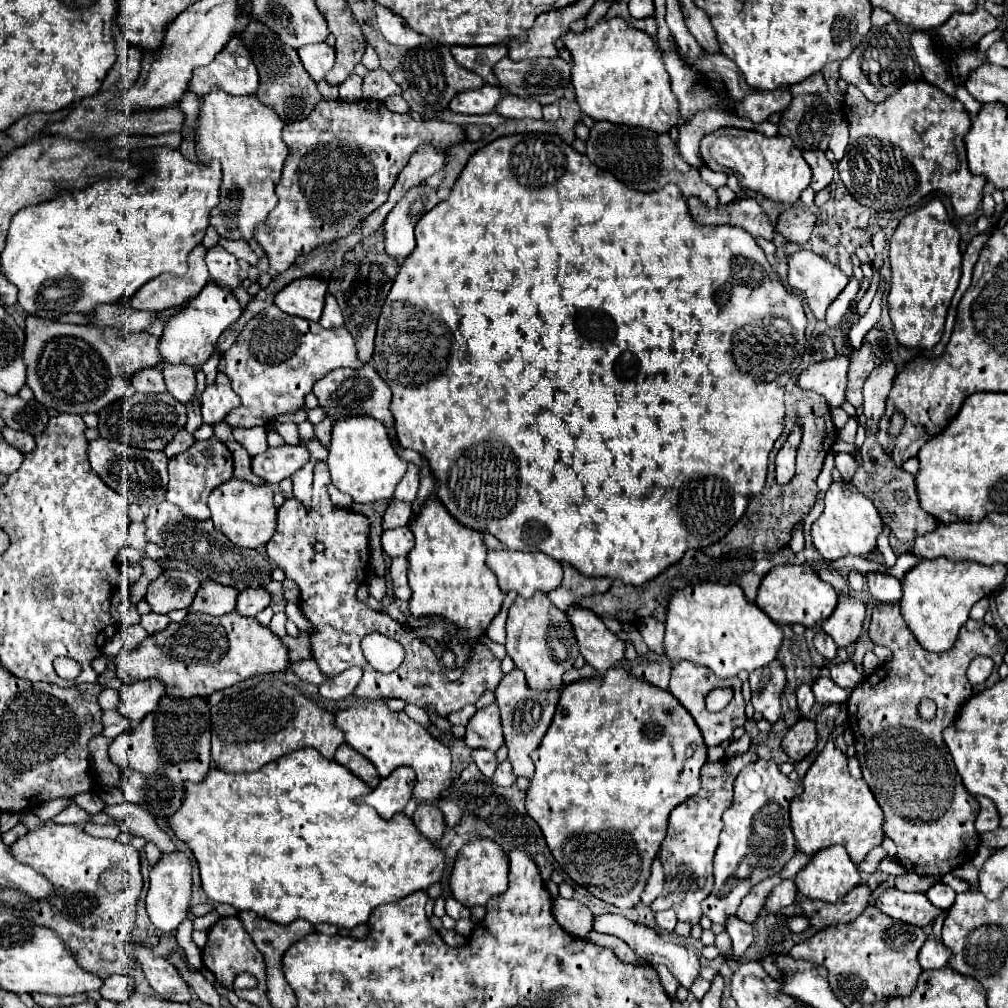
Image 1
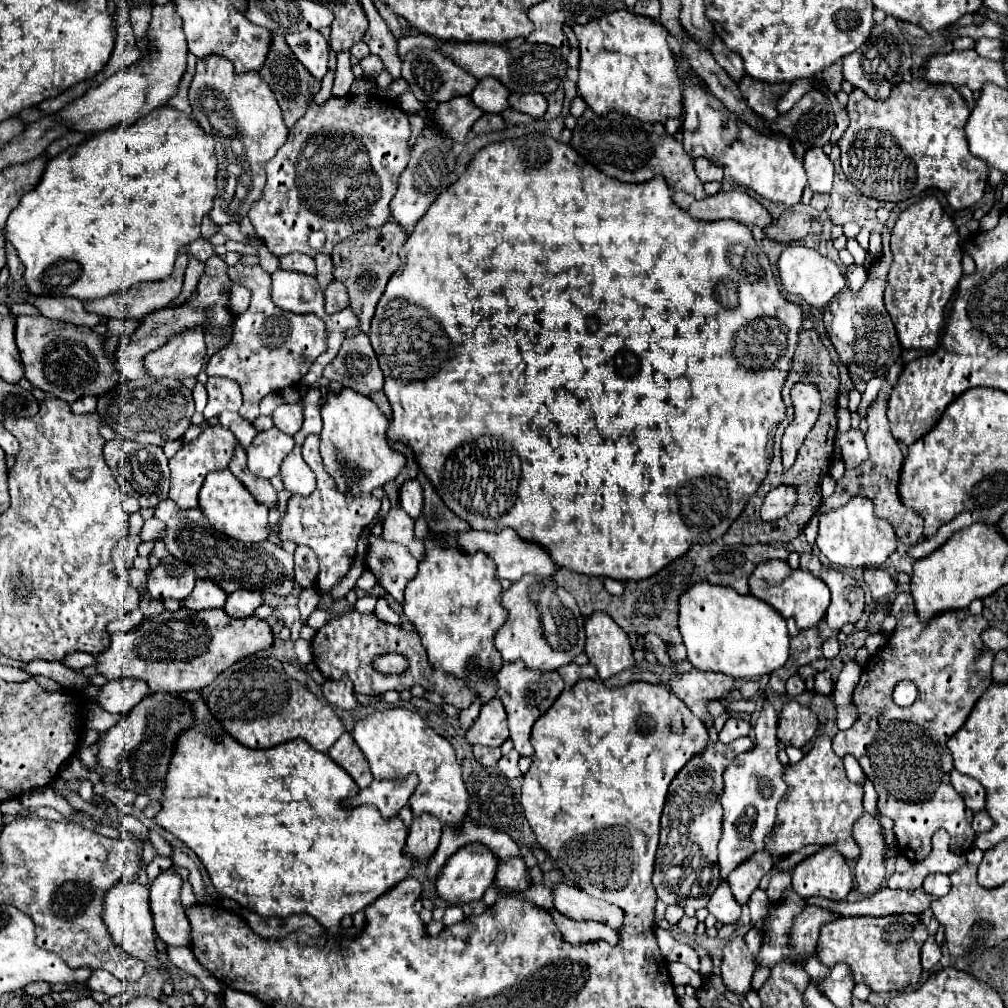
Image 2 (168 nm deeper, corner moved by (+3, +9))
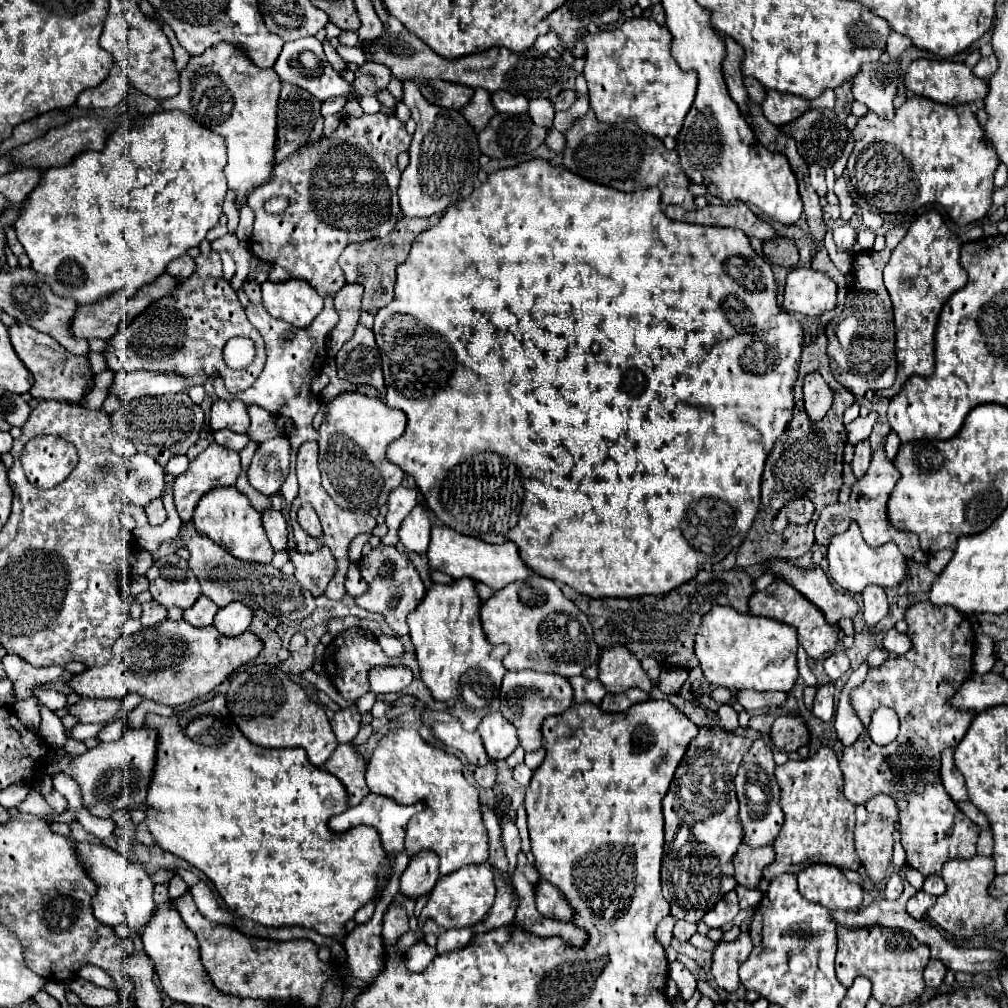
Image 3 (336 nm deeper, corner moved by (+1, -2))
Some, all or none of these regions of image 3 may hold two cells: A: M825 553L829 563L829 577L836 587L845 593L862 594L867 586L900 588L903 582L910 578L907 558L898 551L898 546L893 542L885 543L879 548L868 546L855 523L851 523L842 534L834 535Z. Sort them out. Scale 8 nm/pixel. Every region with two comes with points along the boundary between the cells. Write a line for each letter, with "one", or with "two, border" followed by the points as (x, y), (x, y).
A: one

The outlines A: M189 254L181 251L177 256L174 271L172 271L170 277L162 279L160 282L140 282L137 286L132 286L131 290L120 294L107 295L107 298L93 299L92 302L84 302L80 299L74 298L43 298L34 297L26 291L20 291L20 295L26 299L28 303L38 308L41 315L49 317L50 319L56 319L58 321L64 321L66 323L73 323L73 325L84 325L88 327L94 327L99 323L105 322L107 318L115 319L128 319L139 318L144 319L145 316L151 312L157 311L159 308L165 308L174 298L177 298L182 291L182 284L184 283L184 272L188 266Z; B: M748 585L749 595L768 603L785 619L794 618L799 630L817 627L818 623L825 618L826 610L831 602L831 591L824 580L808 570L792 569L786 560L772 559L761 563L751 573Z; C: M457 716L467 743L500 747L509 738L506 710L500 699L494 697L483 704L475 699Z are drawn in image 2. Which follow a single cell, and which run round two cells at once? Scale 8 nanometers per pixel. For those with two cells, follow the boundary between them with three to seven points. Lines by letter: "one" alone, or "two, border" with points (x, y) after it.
A: two, border (85, 302), (84, 306), (89, 311), (95, 312), (105, 319)
B: one
C: two, border (482, 703), (479, 713), (464, 731)

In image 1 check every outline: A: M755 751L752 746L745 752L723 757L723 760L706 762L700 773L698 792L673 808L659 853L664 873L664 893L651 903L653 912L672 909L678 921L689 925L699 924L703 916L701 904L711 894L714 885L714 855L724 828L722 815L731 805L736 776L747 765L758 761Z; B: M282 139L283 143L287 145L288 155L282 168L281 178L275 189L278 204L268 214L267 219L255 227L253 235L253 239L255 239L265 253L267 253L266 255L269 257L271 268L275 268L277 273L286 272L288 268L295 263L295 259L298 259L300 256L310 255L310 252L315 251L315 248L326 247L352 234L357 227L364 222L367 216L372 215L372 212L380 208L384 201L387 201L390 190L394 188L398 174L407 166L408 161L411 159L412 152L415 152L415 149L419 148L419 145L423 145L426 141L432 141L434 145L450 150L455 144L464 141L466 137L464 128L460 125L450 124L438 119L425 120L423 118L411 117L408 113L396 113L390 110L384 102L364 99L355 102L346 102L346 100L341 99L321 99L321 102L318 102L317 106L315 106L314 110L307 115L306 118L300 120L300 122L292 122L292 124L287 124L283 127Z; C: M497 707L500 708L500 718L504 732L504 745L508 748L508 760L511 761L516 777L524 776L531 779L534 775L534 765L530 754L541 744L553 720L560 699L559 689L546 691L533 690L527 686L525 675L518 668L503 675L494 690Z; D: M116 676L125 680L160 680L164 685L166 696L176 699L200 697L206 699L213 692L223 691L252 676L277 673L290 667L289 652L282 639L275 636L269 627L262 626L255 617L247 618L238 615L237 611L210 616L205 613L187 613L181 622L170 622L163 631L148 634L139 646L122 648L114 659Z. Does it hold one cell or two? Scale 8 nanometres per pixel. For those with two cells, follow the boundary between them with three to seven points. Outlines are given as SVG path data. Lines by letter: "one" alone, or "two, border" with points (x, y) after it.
A: one
B: one
C: one
D: one

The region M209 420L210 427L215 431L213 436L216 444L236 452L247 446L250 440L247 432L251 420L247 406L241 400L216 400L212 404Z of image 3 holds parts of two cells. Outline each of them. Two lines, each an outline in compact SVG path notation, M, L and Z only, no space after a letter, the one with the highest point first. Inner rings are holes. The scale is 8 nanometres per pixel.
M235 398L230 401L219 399L213 402L209 420L214 431L227 429L238 434L247 434L251 424L247 406Z
M221 429L213 432L214 442L220 446L225 446L226 449L240 452L247 446L250 438L247 434L238 434L233 430Z

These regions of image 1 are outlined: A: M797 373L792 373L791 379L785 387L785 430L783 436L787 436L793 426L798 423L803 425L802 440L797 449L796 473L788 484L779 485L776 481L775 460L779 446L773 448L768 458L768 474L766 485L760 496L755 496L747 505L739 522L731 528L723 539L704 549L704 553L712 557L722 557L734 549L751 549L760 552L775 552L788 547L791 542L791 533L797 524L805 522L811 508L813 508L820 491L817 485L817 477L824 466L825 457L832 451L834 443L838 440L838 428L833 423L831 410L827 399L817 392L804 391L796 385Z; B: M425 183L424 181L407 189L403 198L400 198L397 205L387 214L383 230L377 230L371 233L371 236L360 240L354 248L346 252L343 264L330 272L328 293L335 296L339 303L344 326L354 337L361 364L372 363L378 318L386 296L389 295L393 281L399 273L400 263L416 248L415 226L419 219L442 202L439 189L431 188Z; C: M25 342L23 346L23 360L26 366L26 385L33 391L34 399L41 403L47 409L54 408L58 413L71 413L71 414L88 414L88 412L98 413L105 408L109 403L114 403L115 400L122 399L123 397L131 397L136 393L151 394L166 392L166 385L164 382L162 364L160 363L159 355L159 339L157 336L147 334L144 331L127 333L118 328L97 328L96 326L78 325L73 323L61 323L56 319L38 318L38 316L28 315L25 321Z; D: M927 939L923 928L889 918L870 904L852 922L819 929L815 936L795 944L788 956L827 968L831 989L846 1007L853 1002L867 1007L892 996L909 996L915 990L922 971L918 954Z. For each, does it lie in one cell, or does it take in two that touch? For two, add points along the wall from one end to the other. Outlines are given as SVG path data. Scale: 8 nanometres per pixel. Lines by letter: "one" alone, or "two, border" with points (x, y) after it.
A: one
B: two, border (383, 230), (384, 248), (399, 263)
C: two, border (160, 364), (145, 365), (130, 377), (130, 384), (135, 391)
D: one

